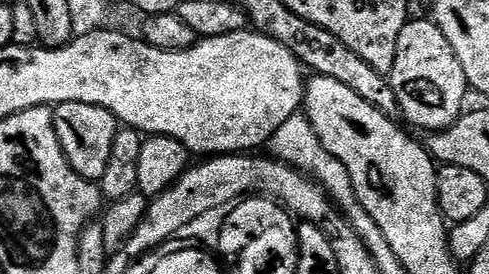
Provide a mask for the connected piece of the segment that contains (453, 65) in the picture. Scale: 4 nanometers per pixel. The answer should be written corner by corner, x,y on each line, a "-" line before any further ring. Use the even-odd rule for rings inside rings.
428,17
413,18
404,26
402,33
398,33
398,49
390,82
401,116
421,127
424,133
445,131
455,125
465,110
464,98
470,95
466,73
462,73
462,65
458,57
454,57
454,49
450,41
446,41
446,33
442,33
442,29
438,29
438,25

